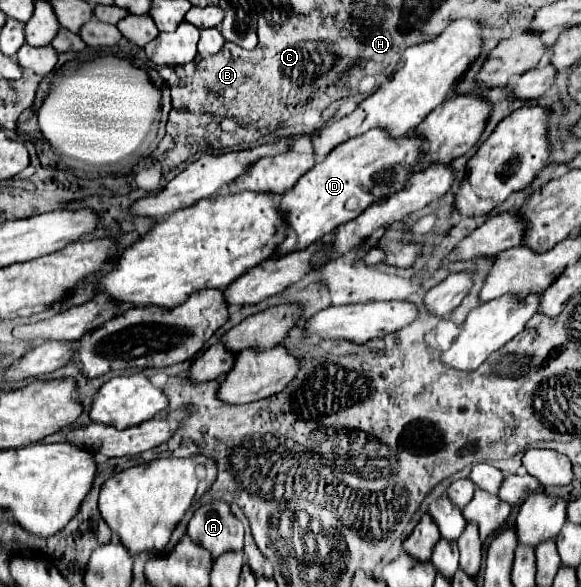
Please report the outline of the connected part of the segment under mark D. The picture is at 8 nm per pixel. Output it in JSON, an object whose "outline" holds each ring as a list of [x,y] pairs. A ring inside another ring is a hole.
{"outline":[[[368,130],[336,146],[282,196],[280,210],[286,218],[286,238],[276,246],[270,258],[282,258],[308,248],[312,242],[330,234],[336,226],[356,218],[372,202],[402,190],[406,180],[412,176],[412,166],[420,160],[420,146],[422,138],[414,138],[412,134],[388,138],[384,130]]]}

